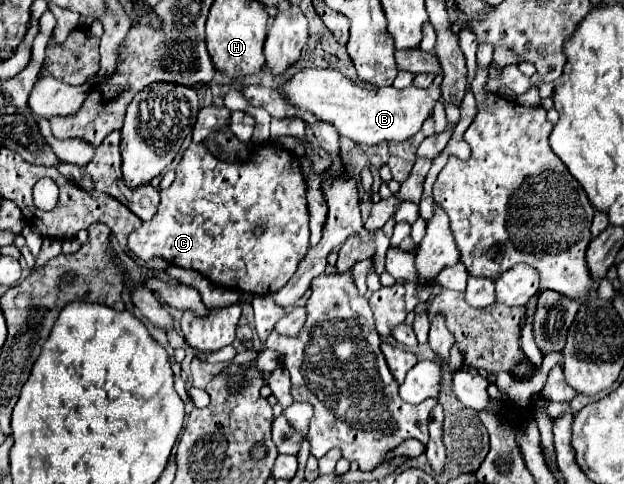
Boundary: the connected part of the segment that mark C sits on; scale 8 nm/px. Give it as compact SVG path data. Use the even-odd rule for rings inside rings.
M264 142L264 144L258 144L260 152L256 152L258 156L250 158L246 164L242 162L236 162L236 164L228 164L228 162L218 162L218 158L214 158L208 148L204 144L190 144L188 150L184 152L184 158L182 162L178 164L176 168L176 180L170 184L170 188L166 190L160 190L160 206L158 206L158 212L152 220L144 222L138 230L134 230L128 238L128 248L140 258L140 260L150 260L154 256L160 256L164 258L166 262L174 264L174 266L180 266L180 268L190 268L190 270L196 270L200 272L202 276L206 276L212 284L216 286L222 286L222 288L232 288L232 290L238 290L238 292L246 292L246 294L252 294L252 296L266 296L266 294L274 294L276 290L280 290L290 278L292 274L296 272L298 268L298 262L306 256L308 252L308 238L310 238L310 230L308 230L308 208L306 208L306 186L304 186L304 178L302 178L302 172L300 172L300 162L294 154L288 154L288 150L282 150L278 148L276 150L276 144L270 144L270 142ZM256 224L266 224L266 232L262 236L256 236L254 234L254 226Z

